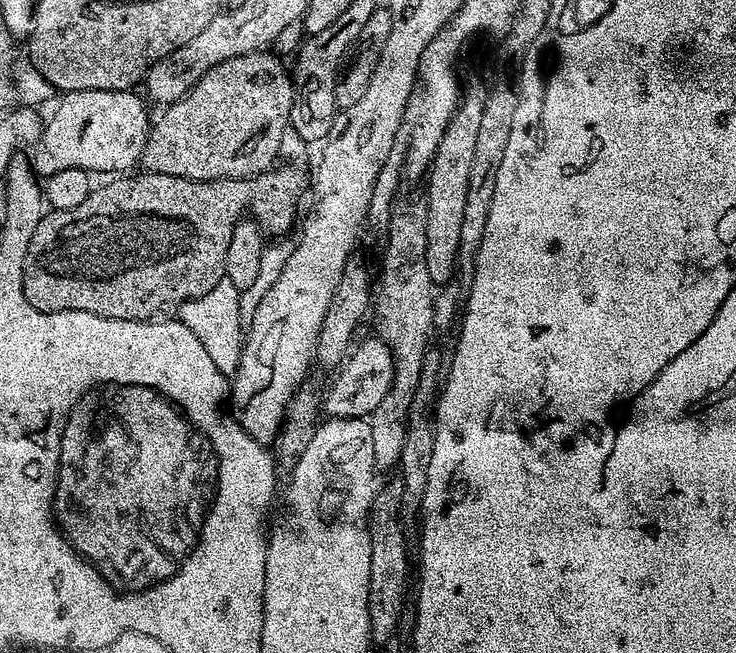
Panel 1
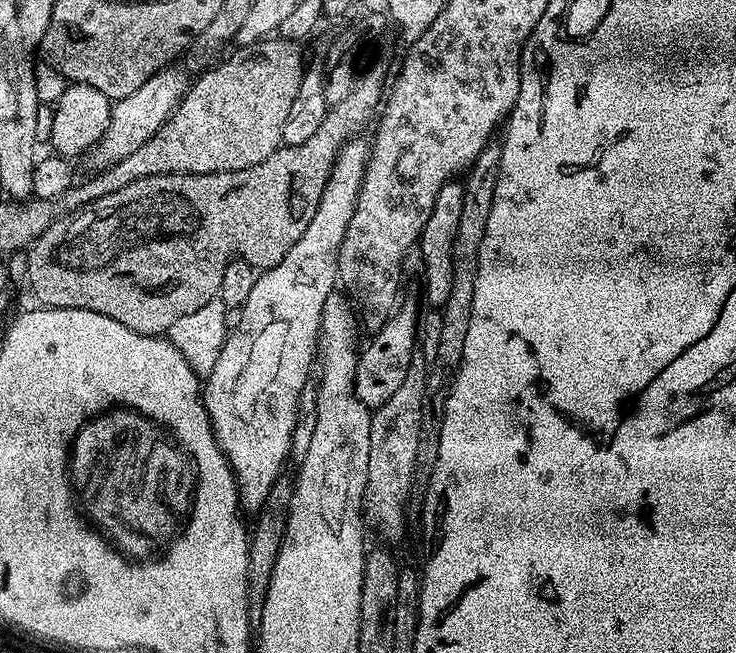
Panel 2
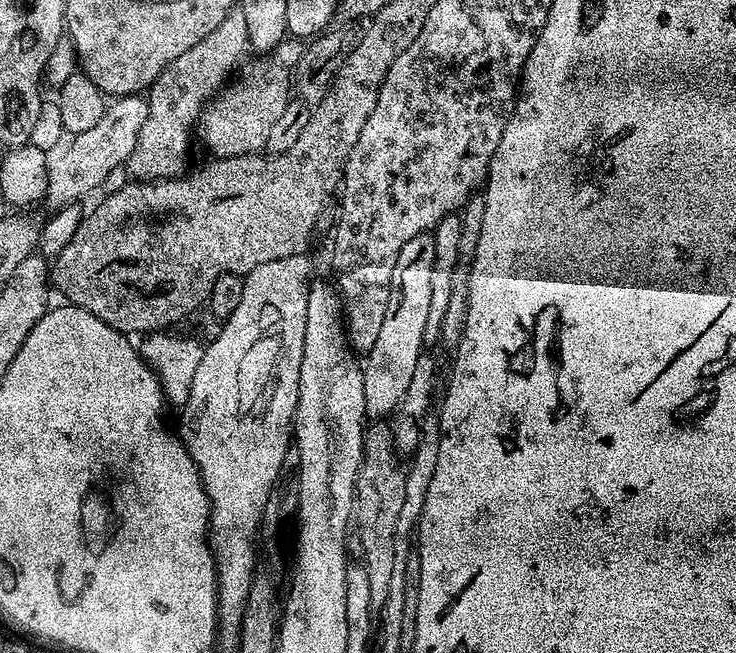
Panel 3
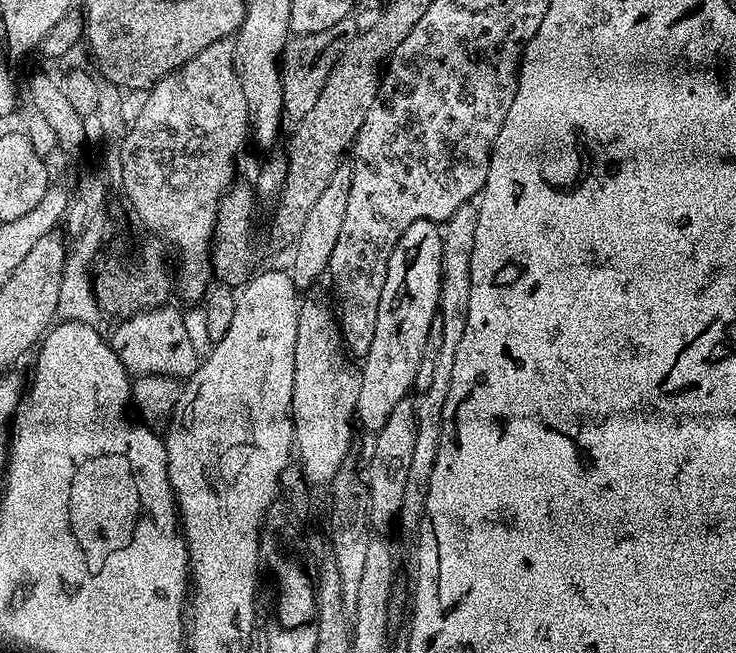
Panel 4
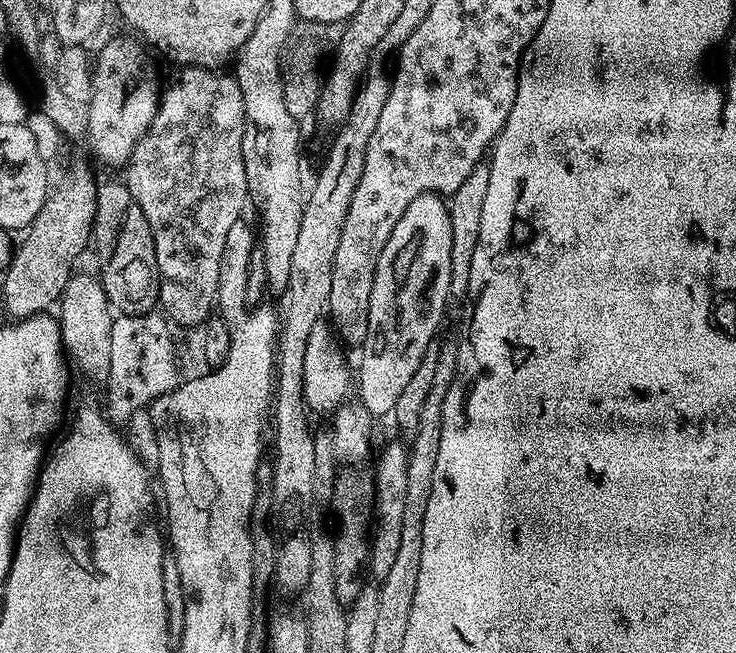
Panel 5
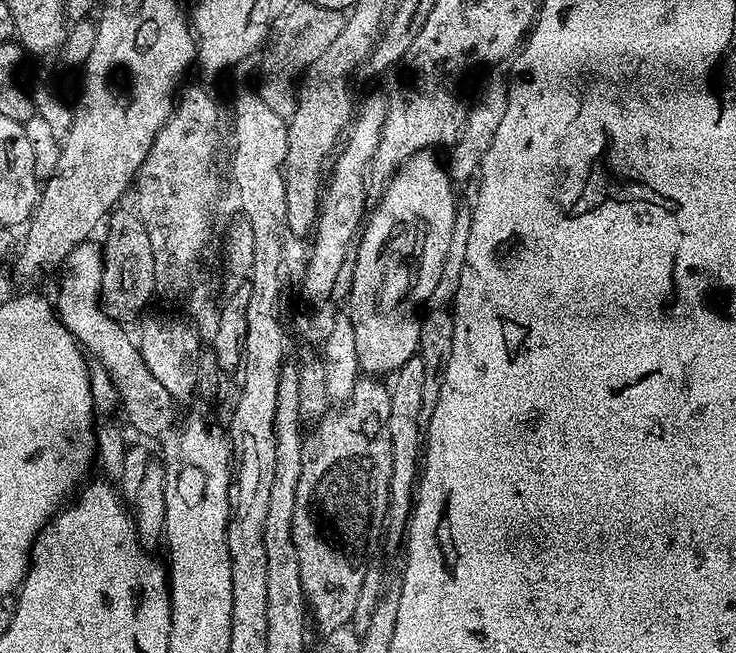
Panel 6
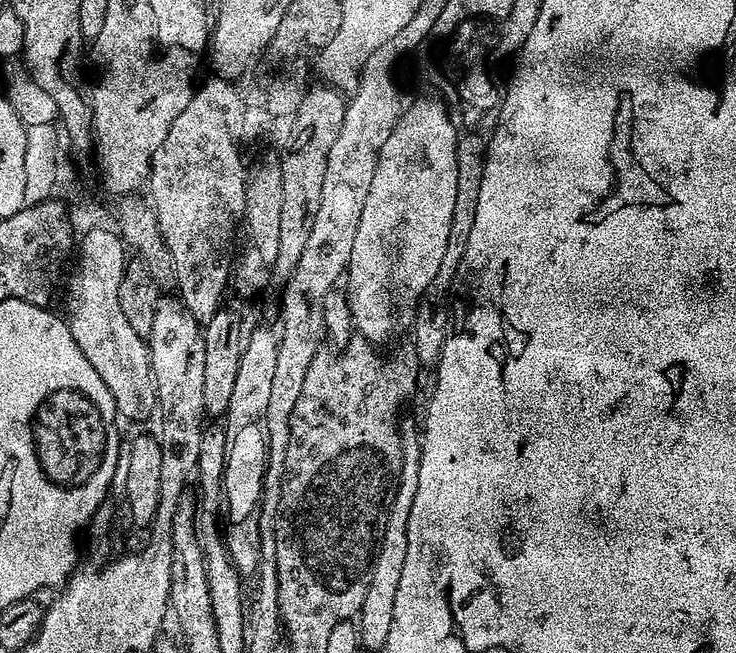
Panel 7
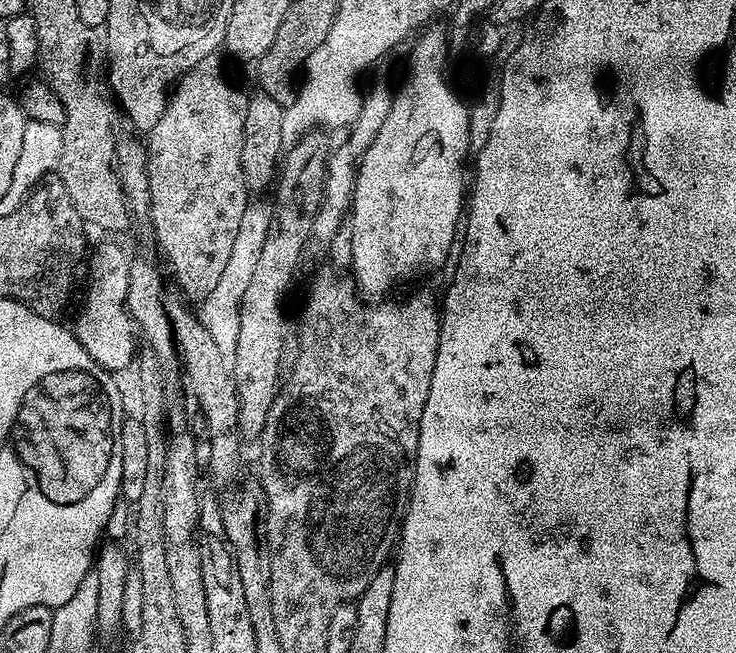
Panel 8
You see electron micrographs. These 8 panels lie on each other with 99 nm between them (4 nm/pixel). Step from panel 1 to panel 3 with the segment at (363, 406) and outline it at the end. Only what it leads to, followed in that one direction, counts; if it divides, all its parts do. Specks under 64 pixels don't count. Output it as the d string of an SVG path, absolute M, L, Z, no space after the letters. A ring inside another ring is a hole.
M423 232L398 254L398 266L394 266L392 293L386 306L386 322L378 333L378 342L366 353L364 370L364 411L372 418L388 418L402 402L406 388L413 377L414 366L425 351L426 317L430 311L430 270L434 267L434 238Z

